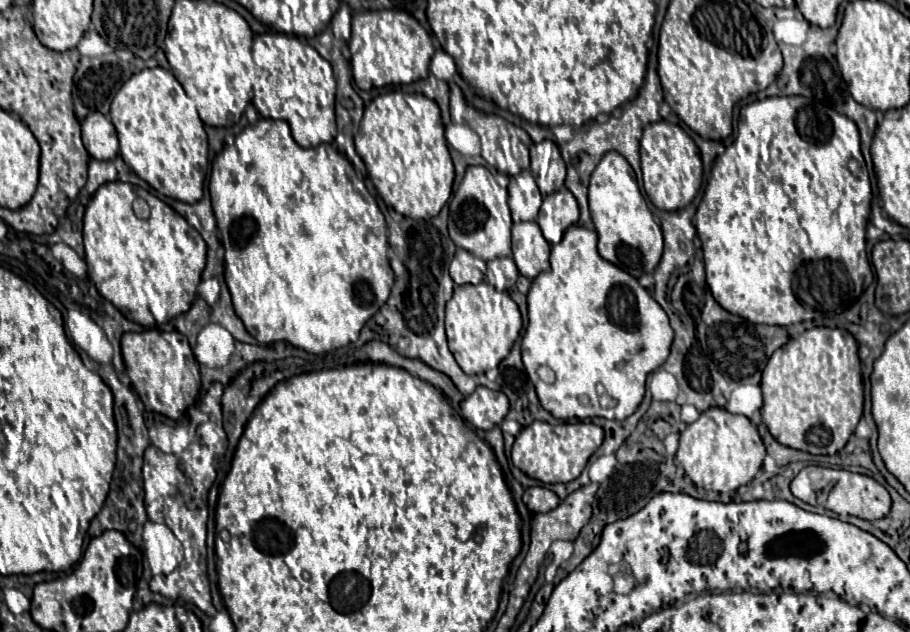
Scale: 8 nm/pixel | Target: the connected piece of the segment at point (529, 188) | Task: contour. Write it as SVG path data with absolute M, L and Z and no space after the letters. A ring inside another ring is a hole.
M522 170L518 176L510 178L508 184L508 204L512 210L514 222L524 220L536 220L540 210L540 190L536 186L536 180L532 178L530 170Z

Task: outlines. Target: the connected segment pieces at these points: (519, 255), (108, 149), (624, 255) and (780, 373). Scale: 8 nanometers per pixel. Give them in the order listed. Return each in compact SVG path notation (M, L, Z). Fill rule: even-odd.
M536 222L512 226L512 256L520 274L530 280L550 268L550 244L544 240Z
M92 112L82 120L84 146L96 160L114 160L118 156L118 138L114 124L100 112Z
M618 152L604 154L600 164L594 168L590 176L588 202L594 229L598 235L597 249L600 256L634 278L650 274L662 258L662 230L654 222L654 216L648 210L644 196L640 194L632 166Z
M806 330L772 354L760 386L764 392L762 420L780 444L808 454L836 454L846 446L862 416L858 344L846 330Z

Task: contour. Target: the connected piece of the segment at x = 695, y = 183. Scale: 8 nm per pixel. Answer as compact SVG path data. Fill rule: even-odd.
M666 120L648 124L640 140L640 158L644 190L656 208L678 210L692 202L702 184L703 165L694 140L678 124L670 124Z

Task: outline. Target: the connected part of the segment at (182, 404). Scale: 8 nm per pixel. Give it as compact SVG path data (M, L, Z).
M146 328L142 332L128 332L122 336L122 356L126 374L132 388L148 411L178 420L200 398L200 365L192 354L188 338L180 332L162 332L158 328Z

